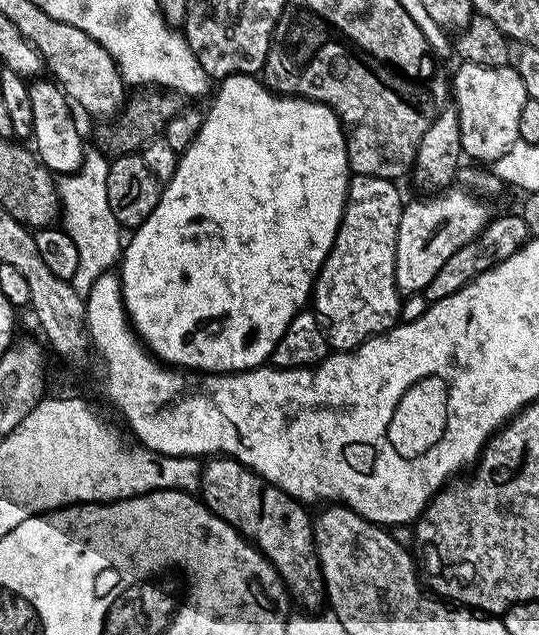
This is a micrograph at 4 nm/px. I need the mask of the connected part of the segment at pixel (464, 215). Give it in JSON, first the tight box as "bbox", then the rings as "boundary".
{"bbox":[396,186,492,297],"boundary":[[[451,186],[437,194],[414,200],[402,209],[400,226],[396,234],[396,286],[403,297],[413,292],[425,293],[428,282],[436,278],[440,266],[472,238],[486,229],[492,211],[485,199],[479,198],[458,186]]]}

